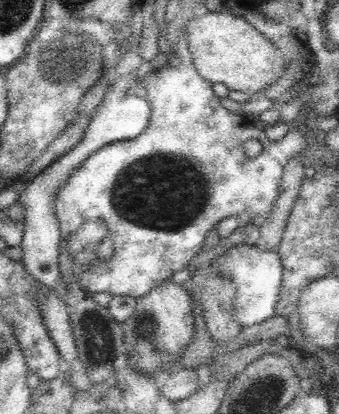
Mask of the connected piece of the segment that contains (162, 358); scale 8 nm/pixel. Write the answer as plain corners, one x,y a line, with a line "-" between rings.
170,278
137,300
135,312
122,324
125,352
135,372
149,377
155,377
159,372
171,372
191,344
195,332
193,309
190,292

